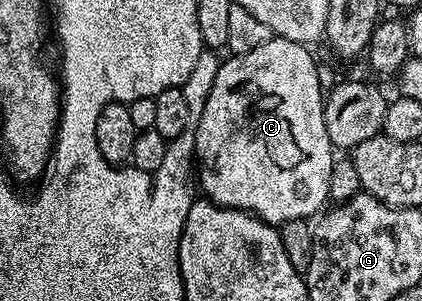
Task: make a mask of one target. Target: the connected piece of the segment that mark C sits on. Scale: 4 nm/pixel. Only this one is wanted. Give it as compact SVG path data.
M274 38L263 42L263 46L255 46L255 50L247 50L247 54L230 55L229 60L227 58L221 60L219 74L215 74L215 82L211 86L211 94L207 94L207 106L203 106L203 114L199 114L191 132L193 148L197 151L195 176L199 181L199 188L201 184L202 190L205 191L202 192L204 199L212 200L213 203L224 208L237 208L240 212L251 212L260 220L266 220L274 226L280 226L292 220L309 220L316 217L326 207L330 199L328 182L335 163L335 149L333 143L327 138L325 96L317 89L317 64L309 52L312 51L304 44L293 44L289 40Z

